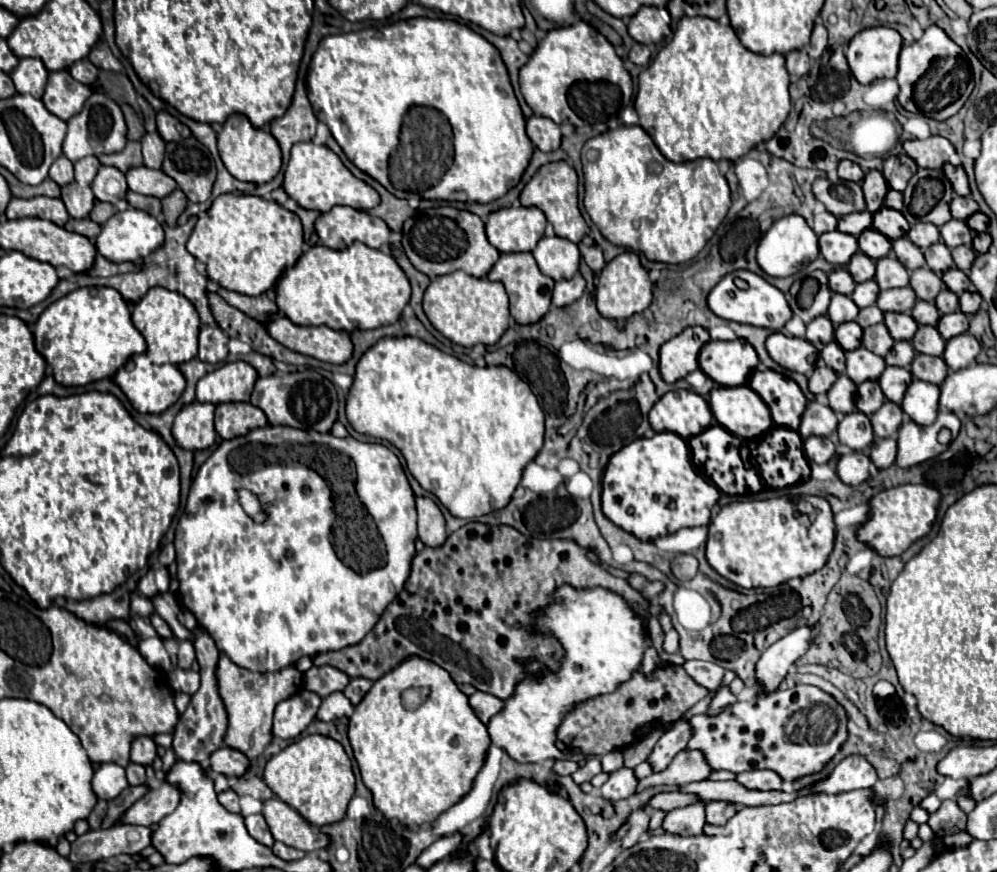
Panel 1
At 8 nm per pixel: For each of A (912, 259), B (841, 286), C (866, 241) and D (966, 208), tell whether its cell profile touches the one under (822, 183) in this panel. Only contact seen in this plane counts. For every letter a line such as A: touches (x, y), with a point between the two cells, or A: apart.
A: apart
B: apart
C: apart
D: apart

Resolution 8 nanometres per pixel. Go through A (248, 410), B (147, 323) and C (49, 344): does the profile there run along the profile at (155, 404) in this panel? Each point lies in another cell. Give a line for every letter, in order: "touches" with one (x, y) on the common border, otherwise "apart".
A: apart
B: touches (158, 364)
C: touches (126, 361)

